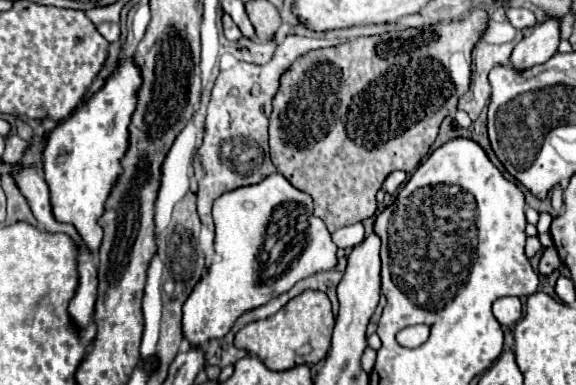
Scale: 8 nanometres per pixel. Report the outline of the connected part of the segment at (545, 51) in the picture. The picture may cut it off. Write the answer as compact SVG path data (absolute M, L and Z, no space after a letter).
M550 19L532 29L510 53L510 67L514 71L526 71L534 65L546 63L558 49L560 43L560 25Z

